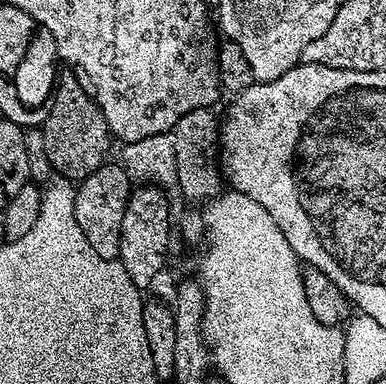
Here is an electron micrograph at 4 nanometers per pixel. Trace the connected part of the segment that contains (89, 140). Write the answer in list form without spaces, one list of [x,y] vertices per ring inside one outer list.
[[[74,72],[71,73],[58,74],[55,93],[51,97],[51,110],[41,126],[41,152],[49,159],[54,172],[72,183],[78,183],[105,164],[108,160],[107,148],[113,145],[113,138],[88,86]]]

